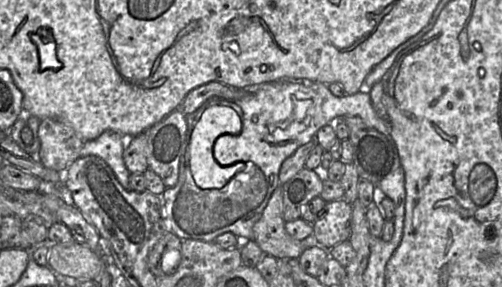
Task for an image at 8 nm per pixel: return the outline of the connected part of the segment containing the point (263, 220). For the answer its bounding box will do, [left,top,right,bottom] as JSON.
[253,185,314,260]

